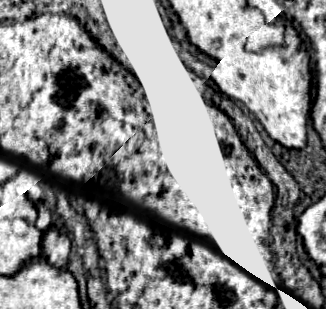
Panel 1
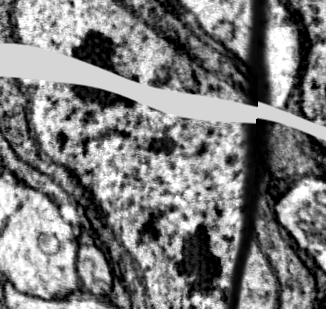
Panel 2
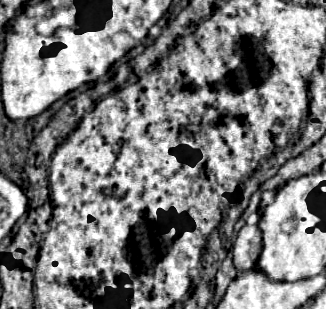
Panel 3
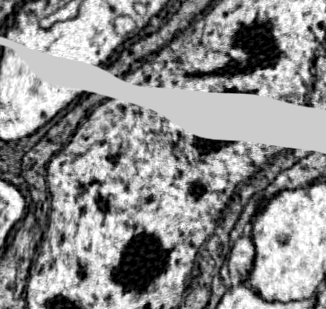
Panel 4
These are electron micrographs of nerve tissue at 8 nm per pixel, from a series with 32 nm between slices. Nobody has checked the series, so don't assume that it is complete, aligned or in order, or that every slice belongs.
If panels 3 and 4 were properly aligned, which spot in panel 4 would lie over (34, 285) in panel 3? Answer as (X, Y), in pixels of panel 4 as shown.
(26, 308)

